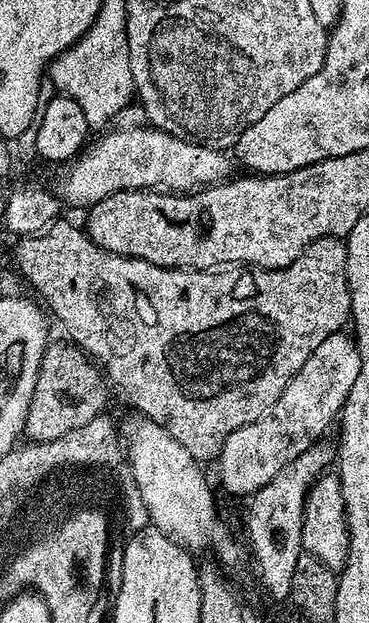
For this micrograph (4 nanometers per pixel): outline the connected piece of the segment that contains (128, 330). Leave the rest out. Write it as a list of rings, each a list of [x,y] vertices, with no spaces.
[[[55,220],[44,230],[28,237],[21,237],[16,242],[16,266],[20,274],[48,301],[47,309],[56,313],[58,321],[64,325],[64,330],[69,334],[71,341],[79,346],[89,359],[95,360],[102,367],[107,381],[113,387],[117,386],[128,397],[130,405],[136,409],[137,415],[148,418],[154,424],[158,424],[190,456],[201,464],[219,459],[222,452],[222,444],[232,432],[238,432],[238,428],[246,428],[246,424],[254,424],[282,396],[286,384],[310,360],[310,352],[322,344],[331,334],[341,333],[349,325],[352,316],[352,301],[348,290],[348,277],[346,276],[346,260],[348,259],[348,247],[339,238],[319,238],[310,243],[304,249],[302,256],[294,260],[286,268],[277,270],[262,270],[259,268],[209,268],[207,270],[194,270],[191,268],[169,268],[167,266],[155,266],[146,260],[127,258],[121,254],[115,254],[110,248],[97,244],[88,237],[83,229],[71,226],[63,220]]]

